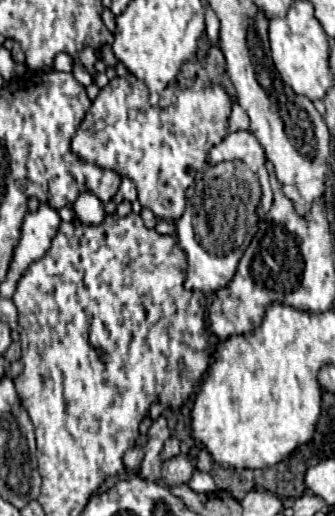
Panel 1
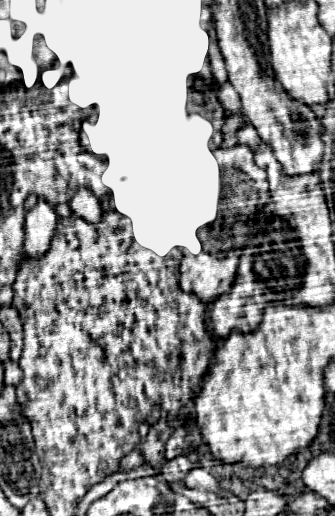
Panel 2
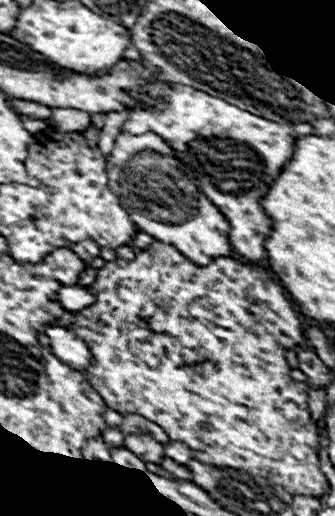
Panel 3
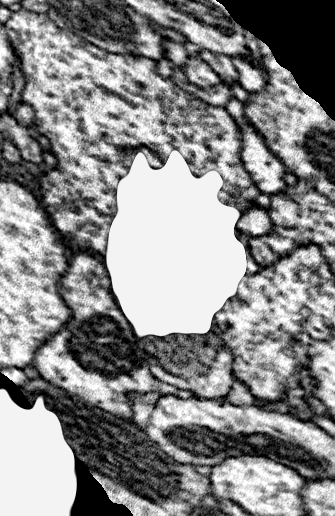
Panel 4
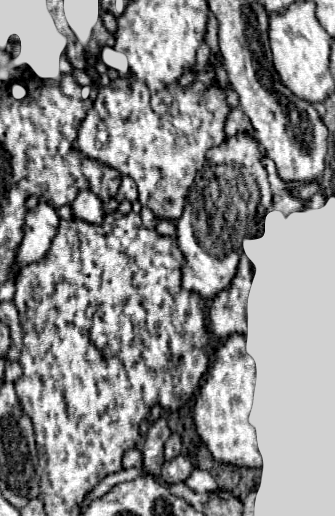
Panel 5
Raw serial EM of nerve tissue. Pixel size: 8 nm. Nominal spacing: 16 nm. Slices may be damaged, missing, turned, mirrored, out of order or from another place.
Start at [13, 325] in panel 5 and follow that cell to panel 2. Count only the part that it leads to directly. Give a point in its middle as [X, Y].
[8, 316]

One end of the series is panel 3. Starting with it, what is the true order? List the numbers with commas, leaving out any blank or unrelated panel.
3, 2, 5, 4, 1

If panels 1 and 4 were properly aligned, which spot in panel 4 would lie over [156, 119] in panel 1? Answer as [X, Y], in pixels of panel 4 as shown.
[288, 329]

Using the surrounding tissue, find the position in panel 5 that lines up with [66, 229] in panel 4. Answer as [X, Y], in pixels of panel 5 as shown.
[202, 358]

